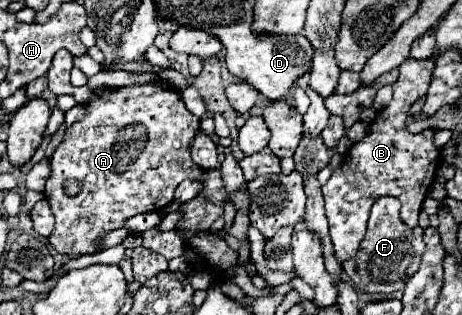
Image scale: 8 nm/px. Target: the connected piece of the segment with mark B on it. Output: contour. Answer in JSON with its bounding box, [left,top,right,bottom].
[322,57,442,263]

